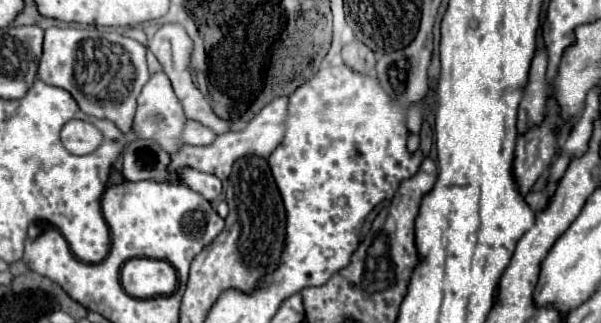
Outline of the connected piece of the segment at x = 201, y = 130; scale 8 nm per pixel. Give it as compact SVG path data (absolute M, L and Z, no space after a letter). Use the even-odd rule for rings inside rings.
M187 120L185 130L183 130L183 140L185 144L193 144L193 146L201 146L201 144L211 144L215 140L215 132L195 120Z

